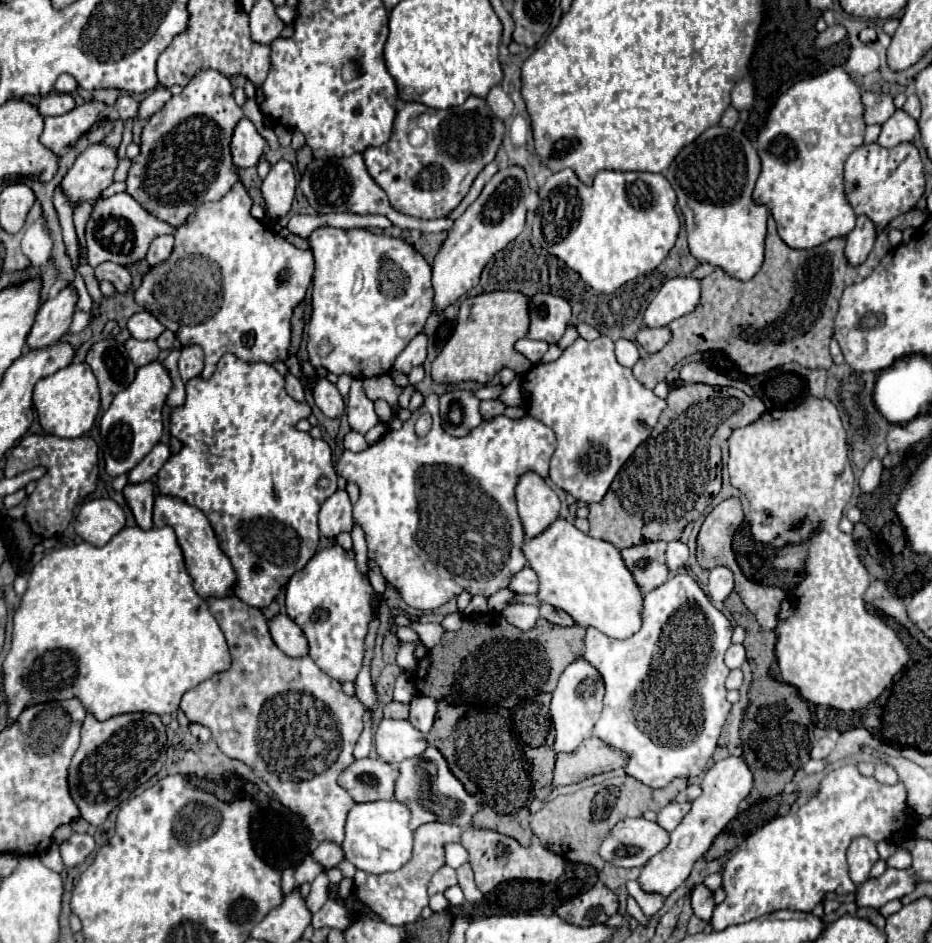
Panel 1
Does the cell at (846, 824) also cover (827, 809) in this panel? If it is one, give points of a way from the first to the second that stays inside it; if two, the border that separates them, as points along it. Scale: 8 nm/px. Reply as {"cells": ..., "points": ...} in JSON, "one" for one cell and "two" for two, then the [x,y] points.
{"cells":"one","points":[[842,813]]}

